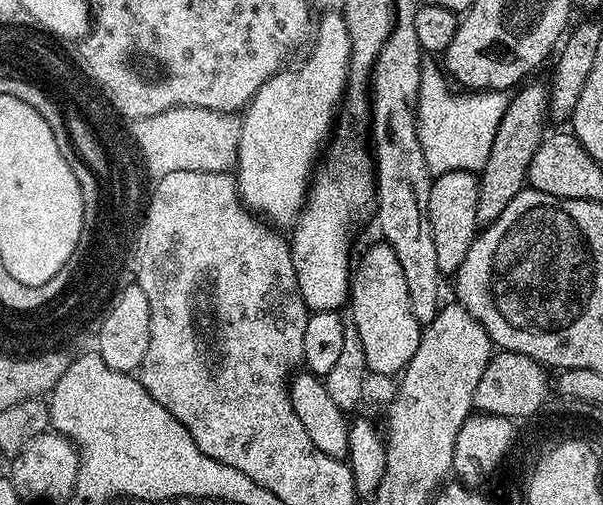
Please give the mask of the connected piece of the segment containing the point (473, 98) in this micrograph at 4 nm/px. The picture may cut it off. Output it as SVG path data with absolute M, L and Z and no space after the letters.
M426 64L422 68L420 79L420 95L417 100L417 124L420 131L420 146L424 149L424 158L430 173L441 176L451 171L467 170L480 172L486 165L487 156L490 154L491 144L495 139L499 123L509 106L508 94L502 90L478 91L451 91L447 89L448 78L444 70L438 65Z

